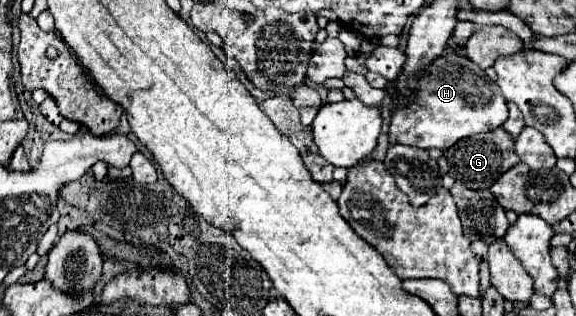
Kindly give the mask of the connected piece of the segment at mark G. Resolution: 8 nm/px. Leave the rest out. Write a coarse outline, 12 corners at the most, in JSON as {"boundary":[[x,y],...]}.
{"boundary":[[503,128],[453,144],[449,176],[469,188],[519,164]]}

